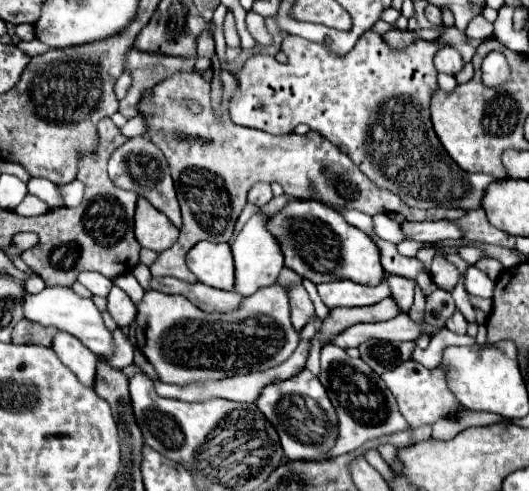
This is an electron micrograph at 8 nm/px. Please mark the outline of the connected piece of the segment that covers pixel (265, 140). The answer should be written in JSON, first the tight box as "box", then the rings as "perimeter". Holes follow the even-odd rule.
{"box":[139,71,465,283],"perimeter":[[[197,71],[177,73],[153,87],[153,99],[139,101],[139,113],[145,115],[149,125],[149,139],[163,151],[171,177],[175,183],[177,199],[183,215],[183,229],[173,247],[159,253],[159,259],[151,265],[153,277],[177,277],[187,283],[195,283],[197,277],[189,277],[185,255],[199,241],[227,243],[231,241],[237,217],[245,207],[247,191],[257,181],[277,181],[285,193],[297,199],[309,199],[309,183],[317,187],[323,203],[333,207],[351,207],[367,215],[377,213],[403,213],[409,221],[439,221],[457,219],[465,211],[457,209],[411,209],[399,195],[389,189],[377,187],[361,169],[331,141],[317,131],[305,135],[269,135],[259,129],[235,125],[229,111],[221,121],[215,121],[209,109],[209,81],[201,81]],[[205,99],[201,113],[189,109],[189,101]],[[201,167],[201,169],[193,169]]]}

